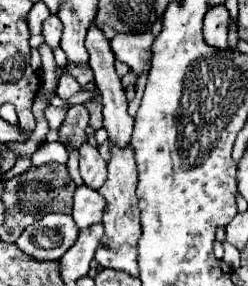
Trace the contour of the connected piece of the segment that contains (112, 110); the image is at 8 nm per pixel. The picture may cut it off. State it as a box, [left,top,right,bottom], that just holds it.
[86,24,134,162]

